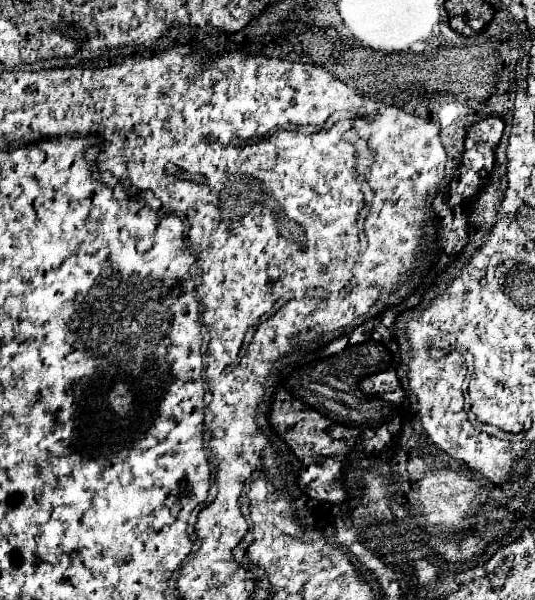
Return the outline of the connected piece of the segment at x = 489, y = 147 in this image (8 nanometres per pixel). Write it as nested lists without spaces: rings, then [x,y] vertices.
[[[487,116],[485,120],[479,120],[467,128],[465,134],[465,148],[467,152],[475,152],[479,146],[479,154],[493,156],[493,148],[501,140],[503,134],[503,120],[497,116]]]

